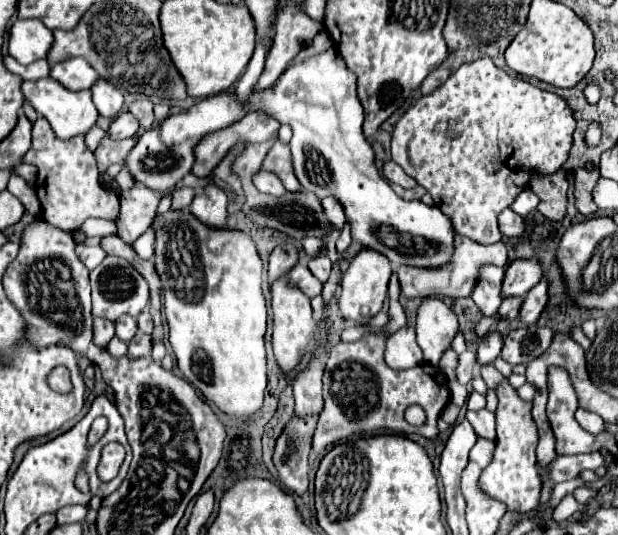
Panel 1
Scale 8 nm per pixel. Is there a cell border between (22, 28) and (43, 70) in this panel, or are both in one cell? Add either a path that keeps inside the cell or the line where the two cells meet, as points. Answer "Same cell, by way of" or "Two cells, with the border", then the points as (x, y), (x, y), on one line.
Two cells, with the border (9, 55), (11, 57), (14, 57), (19, 63), (21, 63), (21, 65), (30, 65), (31, 63), (38, 61), (39, 59), (46, 58)

